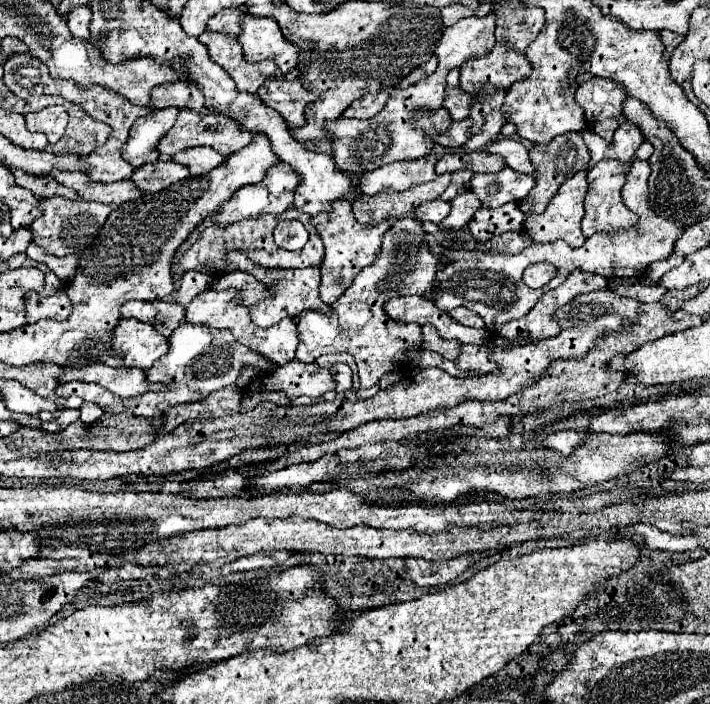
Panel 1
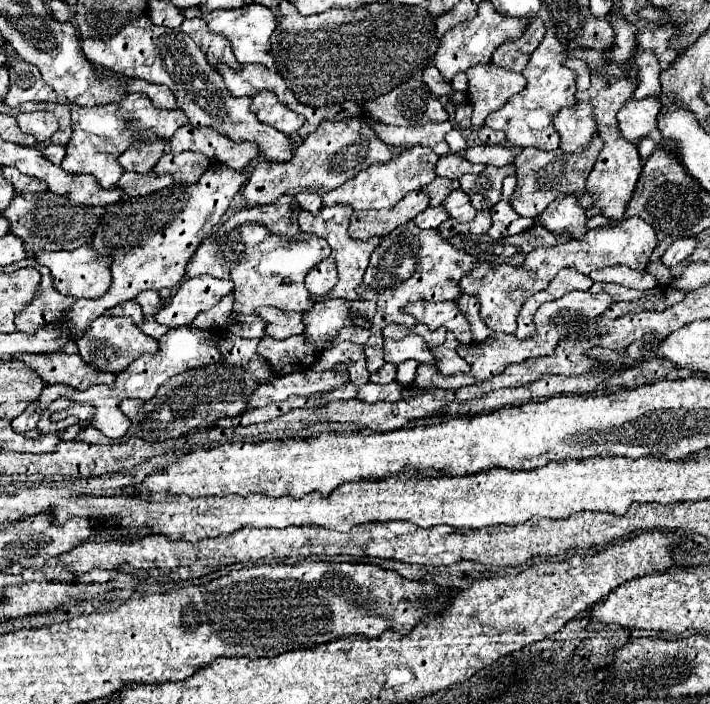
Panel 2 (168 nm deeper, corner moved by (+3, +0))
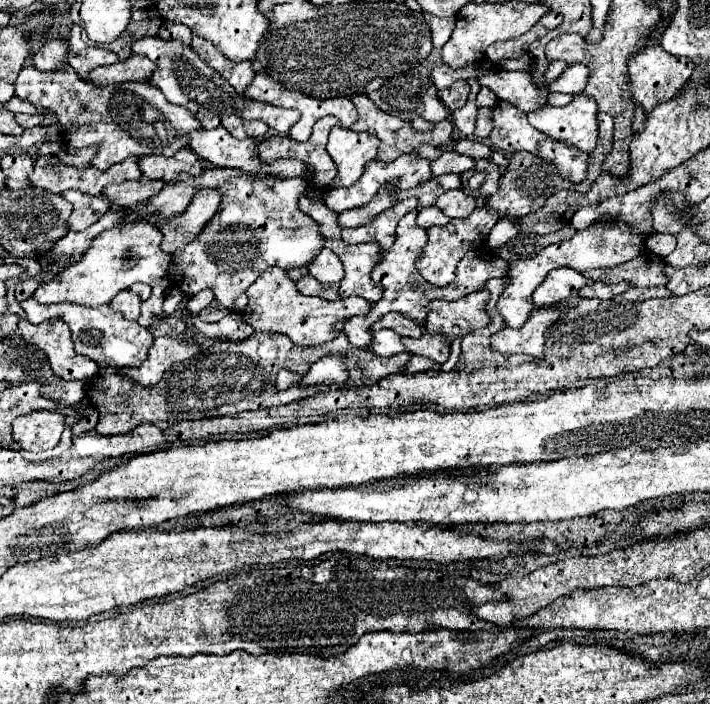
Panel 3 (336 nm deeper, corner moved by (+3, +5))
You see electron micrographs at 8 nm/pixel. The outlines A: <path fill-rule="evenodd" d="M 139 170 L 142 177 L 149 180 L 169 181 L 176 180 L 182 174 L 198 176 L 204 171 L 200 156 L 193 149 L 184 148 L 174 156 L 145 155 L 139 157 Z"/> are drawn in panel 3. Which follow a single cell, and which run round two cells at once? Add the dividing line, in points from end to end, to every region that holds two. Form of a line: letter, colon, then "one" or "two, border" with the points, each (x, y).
A: one

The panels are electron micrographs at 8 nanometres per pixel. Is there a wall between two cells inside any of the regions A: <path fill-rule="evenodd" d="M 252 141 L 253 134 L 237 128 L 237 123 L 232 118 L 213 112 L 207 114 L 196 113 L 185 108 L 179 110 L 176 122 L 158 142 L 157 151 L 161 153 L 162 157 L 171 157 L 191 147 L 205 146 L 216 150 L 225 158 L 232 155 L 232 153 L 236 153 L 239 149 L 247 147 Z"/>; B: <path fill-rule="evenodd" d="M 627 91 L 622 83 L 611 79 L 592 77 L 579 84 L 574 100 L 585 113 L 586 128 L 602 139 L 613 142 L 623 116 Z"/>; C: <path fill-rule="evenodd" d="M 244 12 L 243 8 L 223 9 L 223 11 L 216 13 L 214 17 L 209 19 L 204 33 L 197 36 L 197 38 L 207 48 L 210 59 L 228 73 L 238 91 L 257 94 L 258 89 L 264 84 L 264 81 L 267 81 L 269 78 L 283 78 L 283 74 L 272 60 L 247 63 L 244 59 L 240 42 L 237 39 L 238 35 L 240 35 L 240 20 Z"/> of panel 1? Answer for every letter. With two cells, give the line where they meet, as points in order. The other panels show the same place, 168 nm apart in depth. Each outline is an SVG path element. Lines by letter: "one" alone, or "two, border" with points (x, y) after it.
A: one
B: one
C: two, border (204, 30), (222, 32), (225, 35), (231, 35), (236, 38)

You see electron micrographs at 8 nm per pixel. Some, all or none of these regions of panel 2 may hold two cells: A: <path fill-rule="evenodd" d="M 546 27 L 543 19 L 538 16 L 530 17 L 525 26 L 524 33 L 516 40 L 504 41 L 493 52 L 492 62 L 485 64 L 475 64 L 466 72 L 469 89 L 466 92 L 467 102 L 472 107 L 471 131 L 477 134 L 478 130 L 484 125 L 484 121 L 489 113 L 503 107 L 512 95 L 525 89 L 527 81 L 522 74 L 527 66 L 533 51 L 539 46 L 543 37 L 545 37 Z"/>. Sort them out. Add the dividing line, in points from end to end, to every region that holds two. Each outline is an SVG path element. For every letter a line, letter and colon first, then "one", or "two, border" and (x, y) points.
A: two, border (491, 63), (506, 67), (521, 72)

